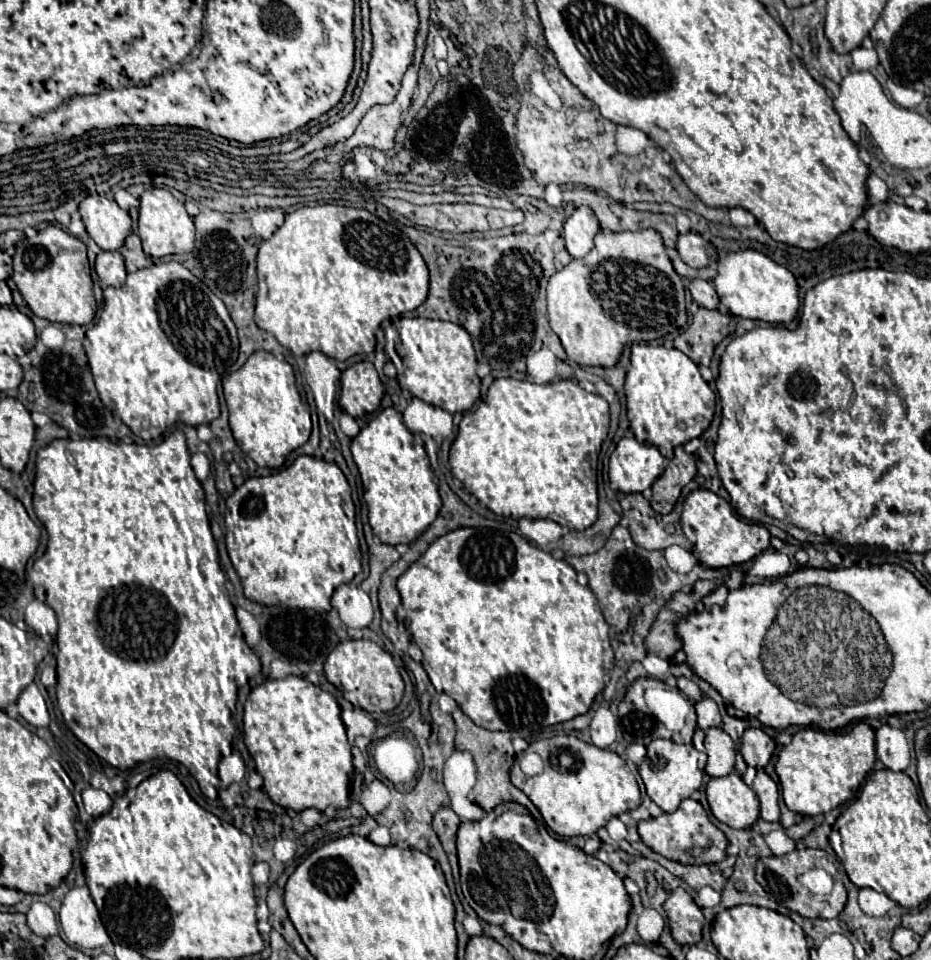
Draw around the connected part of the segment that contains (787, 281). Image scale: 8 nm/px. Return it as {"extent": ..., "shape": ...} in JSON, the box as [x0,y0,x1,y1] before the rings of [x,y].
{"extent":[714,250,798,324],"shape":[[[740,250],[740,252],[728,252],[724,258],[718,260],[716,276],[714,276],[714,288],[718,288],[720,304],[724,304],[730,314],[752,318],[752,320],[764,320],[770,324],[786,324],[792,322],[798,314],[798,284],[790,270],[776,264],[768,256],[756,250]]]}

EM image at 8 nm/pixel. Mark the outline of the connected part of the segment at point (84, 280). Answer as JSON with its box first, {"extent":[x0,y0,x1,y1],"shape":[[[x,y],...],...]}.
{"extent":[12,226,96,326],"shape":[[[48,226],[40,230],[34,238],[24,238],[22,242],[18,242],[12,258],[12,280],[16,282],[22,298],[38,318],[80,326],[94,320],[96,300],[92,294],[90,266],[82,240],[58,226]]]}

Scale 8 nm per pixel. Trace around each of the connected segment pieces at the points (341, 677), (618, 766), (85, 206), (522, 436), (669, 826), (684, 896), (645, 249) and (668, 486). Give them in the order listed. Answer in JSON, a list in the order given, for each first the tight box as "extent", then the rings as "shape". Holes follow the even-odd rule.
[{"extent":[324,640,404,712],"shape":[[[346,640],[340,642],[328,656],[324,664],[326,678],[350,700],[354,706],[366,712],[386,712],[400,704],[404,694],[402,676],[392,660],[392,656],[374,644],[372,640]]]},{"extent":[510,736,640,838],"shape":[[[576,736],[536,740],[528,750],[542,756],[544,772],[538,776],[526,776],[522,774],[520,762],[516,758],[510,772],[512,784],[532,800],[532,804],[540,810],[546,826],[558,836],[572,838],[596,834],[598,828],[606,826],[610,818],[632,812],[640,806],[638,782],[616,752],[596,748],[594,744],[582,742]]]},{"extent":[80,194,132,250],"shape":[[[98,194],[86,196],[80,202],[80,214],[86,224],[86,232],[102,250],[120,250],[132,220],[126,210],[122,210],[114,200],[100,198]]]},{"extent":[450,378,610,530],"shape":[[[496,378],[490,384],[490,390],[488,390],[486,398],[480,402],[480,406],[472,414],[464,414],[464,418],[462,418],[462,422],[458,426],[458,436],[456,436],[454,444],[450,446],[450,468],[452,468],[454,478],[458,478],[468,488],[468,492],[474,494],[494,514],[510,516],[514,520],[520,520],[520,518],[548,518],[548,520],[554,520],[560,526],[566,526],[570,530],[586,530],[598,518],[596,467],[600,444],[608,434],[608,424],[610,424],[608,402],[598,394],[590,394],[590,392],[582,390],[576,380],[560,380],[560,382],[550,382],[550,384],[540,386],[540,384],[532,384],[528,380]]]},{"extent":[638,798,728,864],"shape":[[[686,798],[676,812],[672,814],[660,814],[658,818],[650,818],[650,820],[640,820],[638,824],[638,834],[642,838],[642,842],[652,848],[654,852],[658,852],[660,856],[680,862],[680,864],[714,864],[726,858],[726,846],[728,840],[724,836],[722,830],[718,830],[706,810],[702,808],[700,802],[694,802],[692,798]],[[690,848],[696,848],[696,856],[690,856]]]},{"extent":[664,888,704,944],"shape":[[[676,888],[676,892],[670,894],[670,898],[664,902],[664,910],[670,920],[672,936],[678,944],[700,942],[704,916],[684,888]]]},{"extent":[548,230,686,368],"shape":[[[656,230],[640,232],[598,232],[594,248],[580,260],[572,260],[548,280],[548,320],[562,340],[570,360],[580,366],[610,368],[620,360],[622,346],[630,342],[650,342],[686,324],[686,302],[682,278],[674,272]]]},{"extent":[652,446,696,514],"shape":[[[682,446],[674,448],[674,458],[668,462],[664,474],[652,484],[652,508],[658,514],[668,514],[682,488],[696,476],[696,456],[694,454],[686,454]]]}]

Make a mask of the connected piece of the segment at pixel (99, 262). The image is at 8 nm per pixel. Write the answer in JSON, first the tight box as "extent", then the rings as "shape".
{"extent":[94,252,126,286],"shape":[[[100,252],[96,256],[96,266],[94,266],[98,278],[108,284],[108,286],[122,286],[126,280],[126,268],[124,268],[124,258],[120,252]]]}

